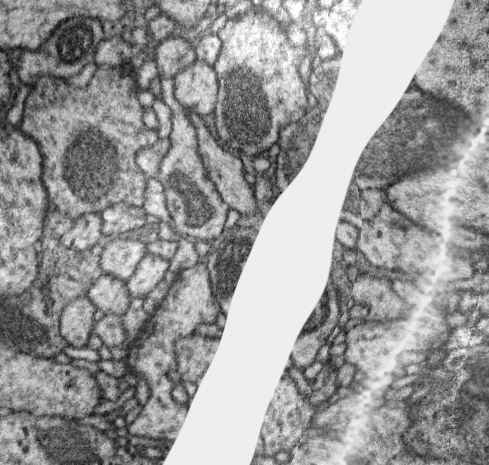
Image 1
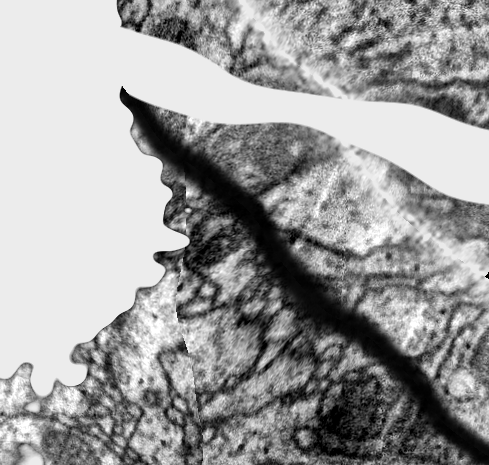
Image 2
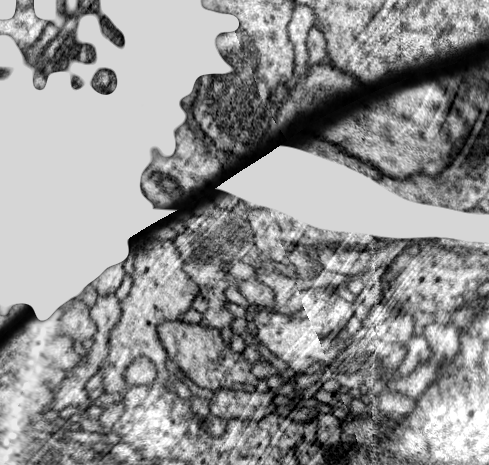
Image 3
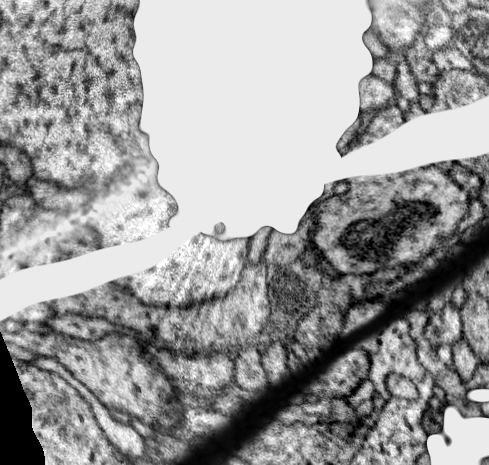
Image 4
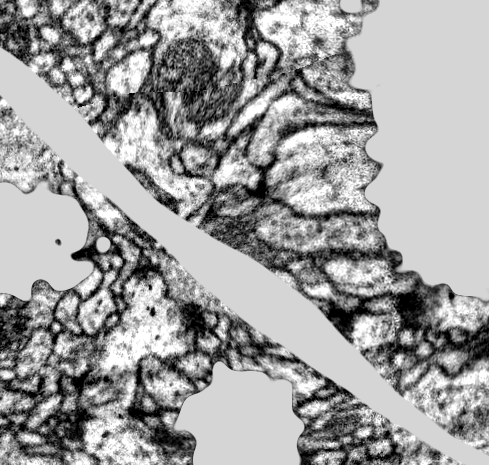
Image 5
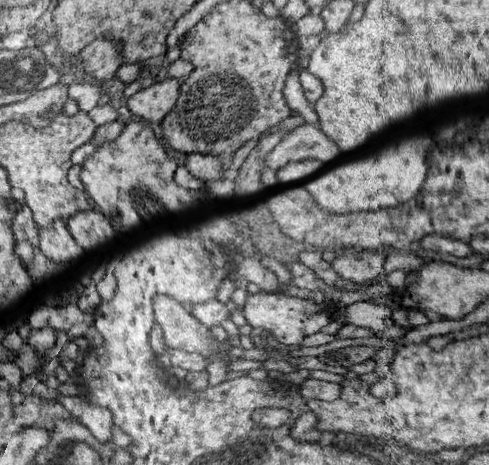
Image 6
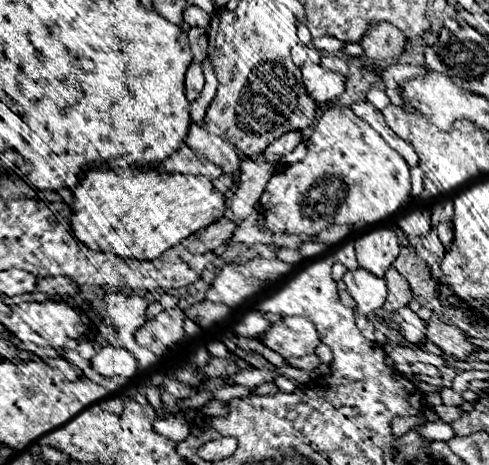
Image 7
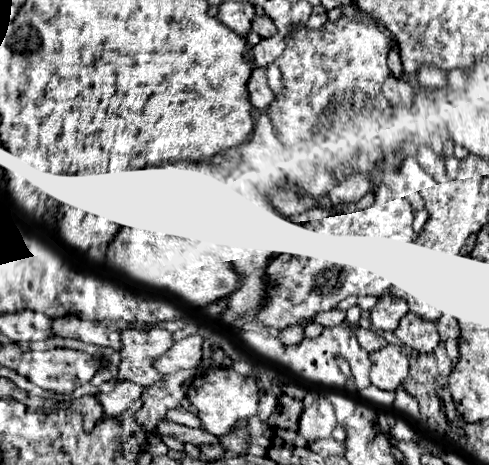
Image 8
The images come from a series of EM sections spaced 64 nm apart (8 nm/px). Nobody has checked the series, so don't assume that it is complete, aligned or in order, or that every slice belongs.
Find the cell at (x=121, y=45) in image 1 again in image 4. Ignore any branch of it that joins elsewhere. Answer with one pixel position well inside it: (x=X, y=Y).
(x=448, y=59)

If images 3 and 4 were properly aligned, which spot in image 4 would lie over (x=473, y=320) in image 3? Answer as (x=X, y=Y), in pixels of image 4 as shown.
(x=82, y=405)

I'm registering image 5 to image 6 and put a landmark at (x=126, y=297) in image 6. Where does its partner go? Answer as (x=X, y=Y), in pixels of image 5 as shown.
(x=115, y=365)

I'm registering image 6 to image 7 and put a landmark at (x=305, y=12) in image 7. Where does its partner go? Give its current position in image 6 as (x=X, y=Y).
(x=173, y=30)

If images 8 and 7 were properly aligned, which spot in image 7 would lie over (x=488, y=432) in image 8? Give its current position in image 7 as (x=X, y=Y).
(x=484, y=311)

